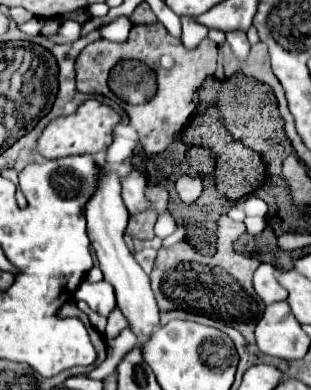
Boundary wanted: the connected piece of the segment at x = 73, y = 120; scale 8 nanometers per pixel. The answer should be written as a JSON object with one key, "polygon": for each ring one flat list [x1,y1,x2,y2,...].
{"polygon":[[87,99,73,115,57,117,53,119,45,131,41,133,37,141,37,151,45,159,59,159,67,155,87,155,87,153,99,153,107,151,107,147,113,143,113,129,121,123,121,117,105,103,99,103,95,99]]}

